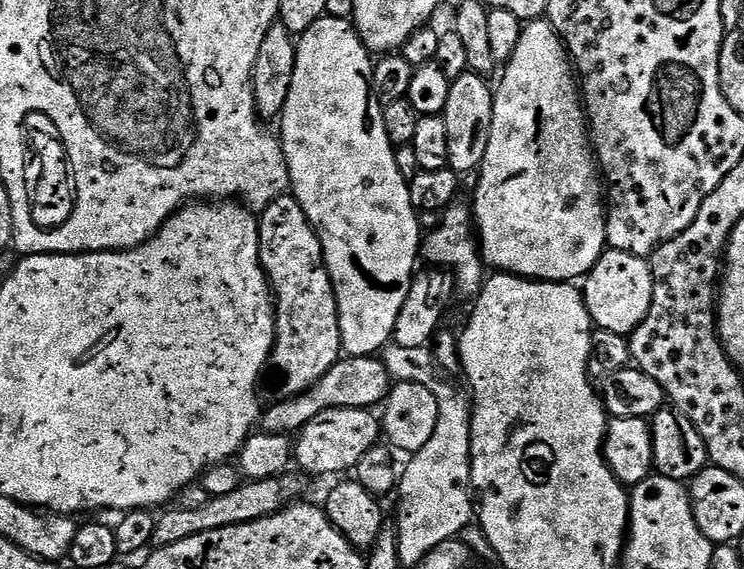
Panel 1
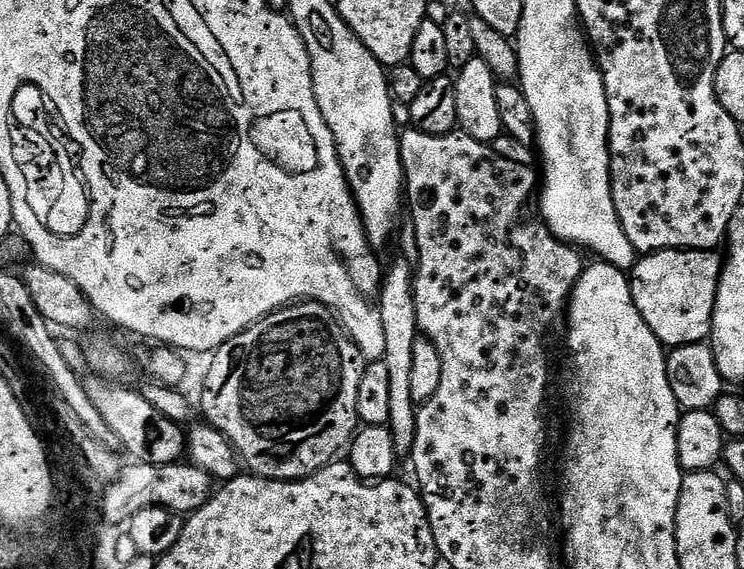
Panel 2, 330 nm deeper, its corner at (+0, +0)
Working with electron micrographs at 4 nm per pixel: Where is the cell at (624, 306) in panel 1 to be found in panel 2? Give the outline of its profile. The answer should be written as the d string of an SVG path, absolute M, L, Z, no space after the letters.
M681 250L641 255L630 270L632 297L646 326L654 330L661 344L669 349L699 344L712 335L712 315L716 288L720 285L721 257L712 250Z

